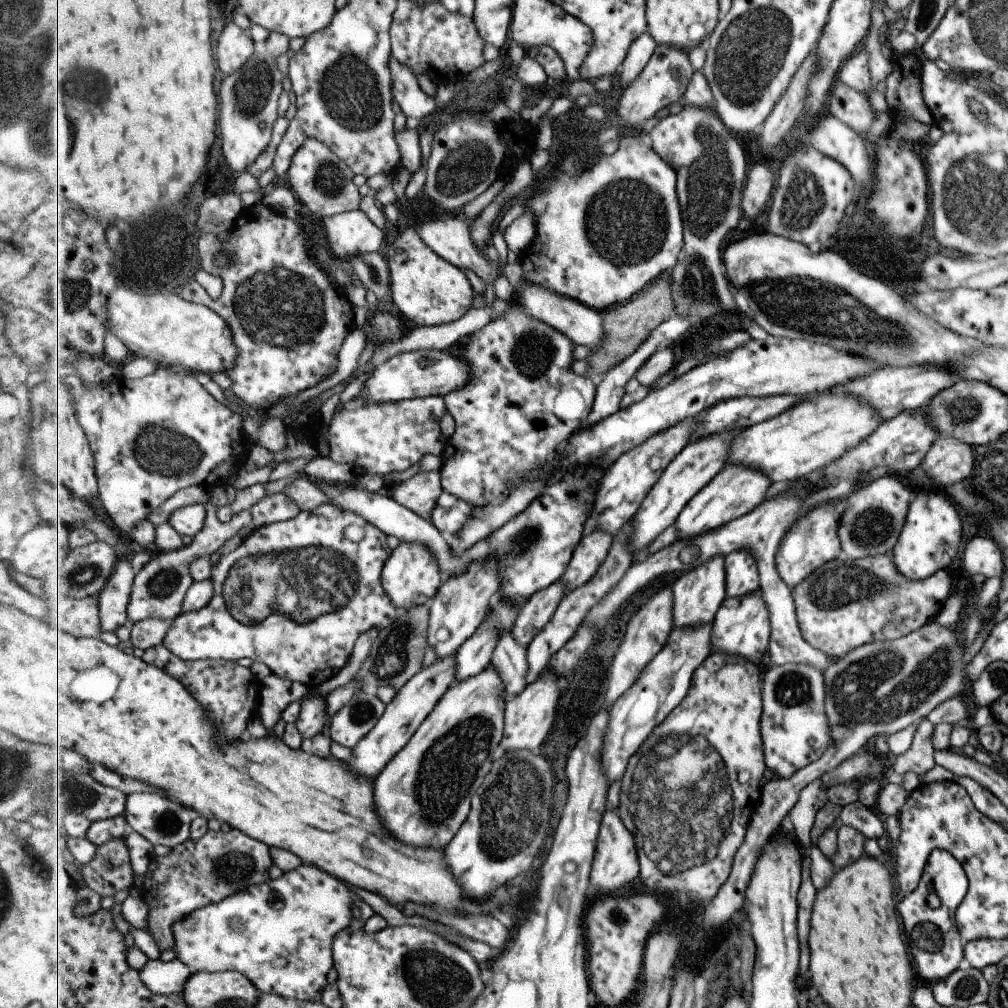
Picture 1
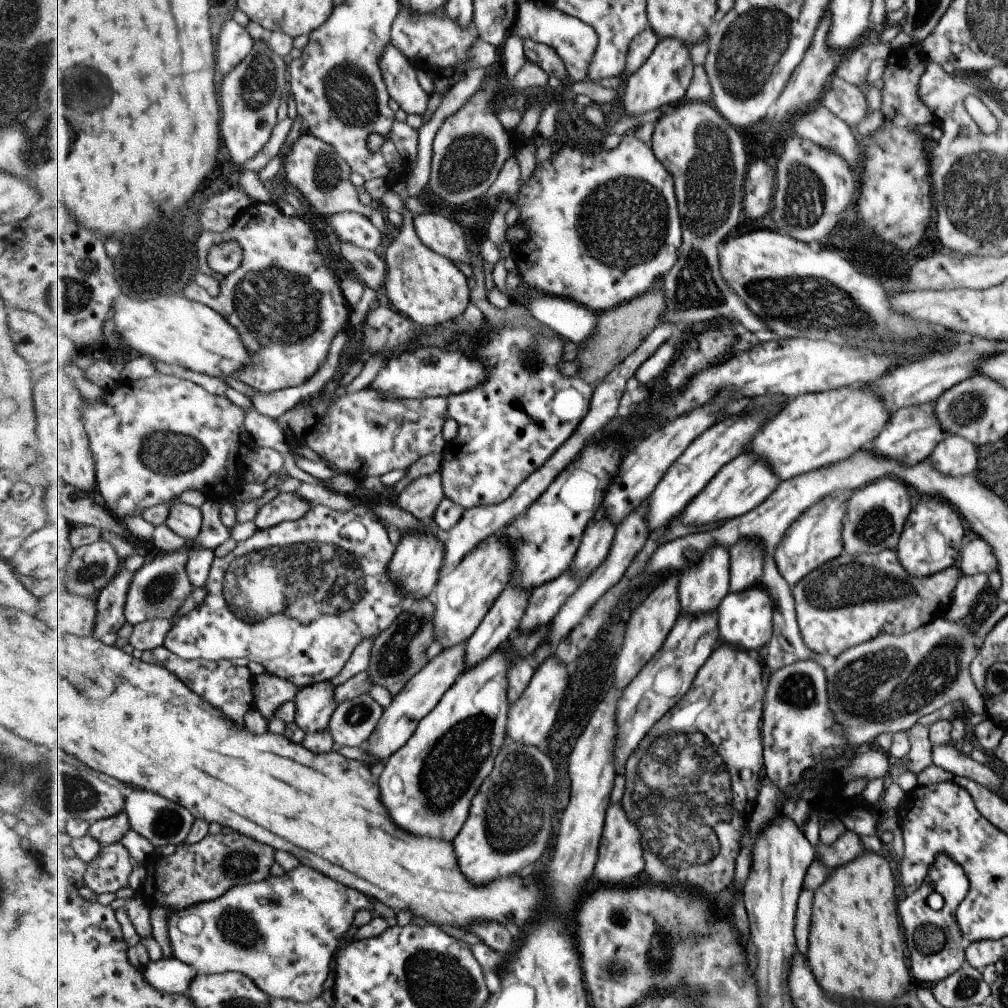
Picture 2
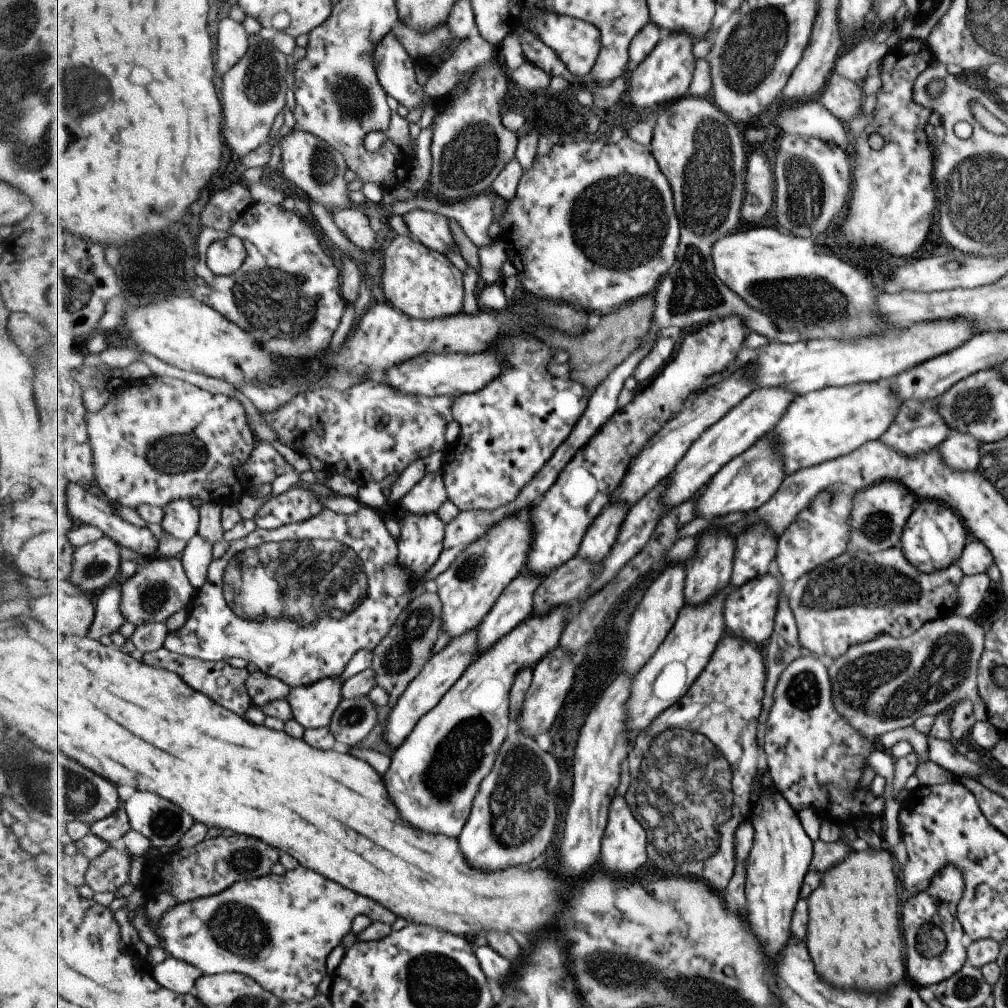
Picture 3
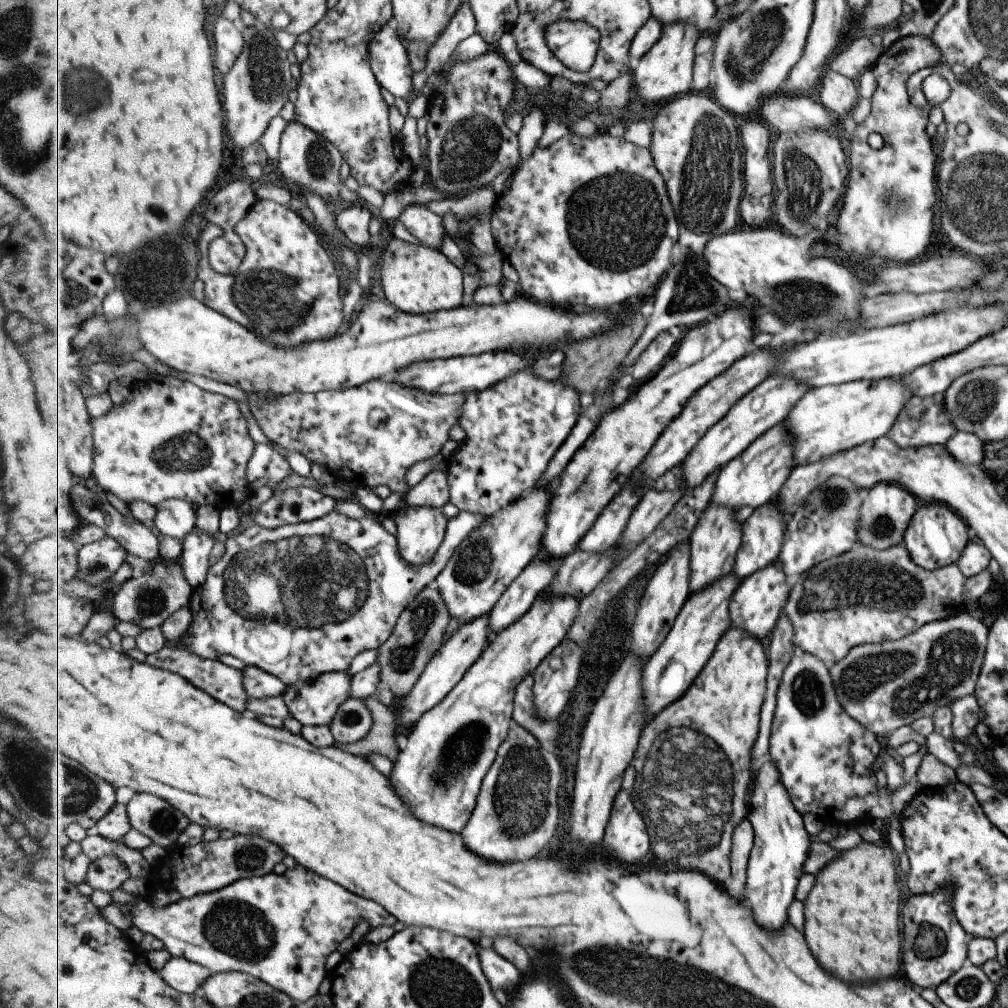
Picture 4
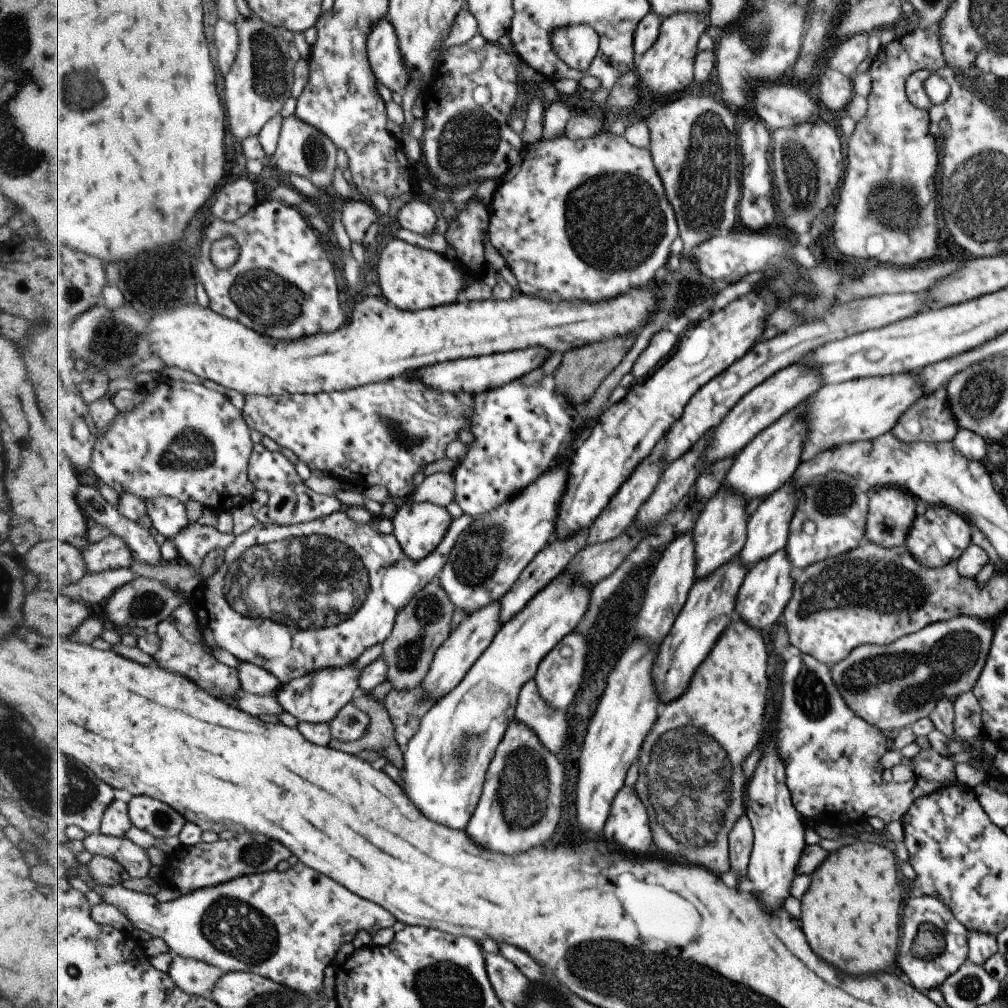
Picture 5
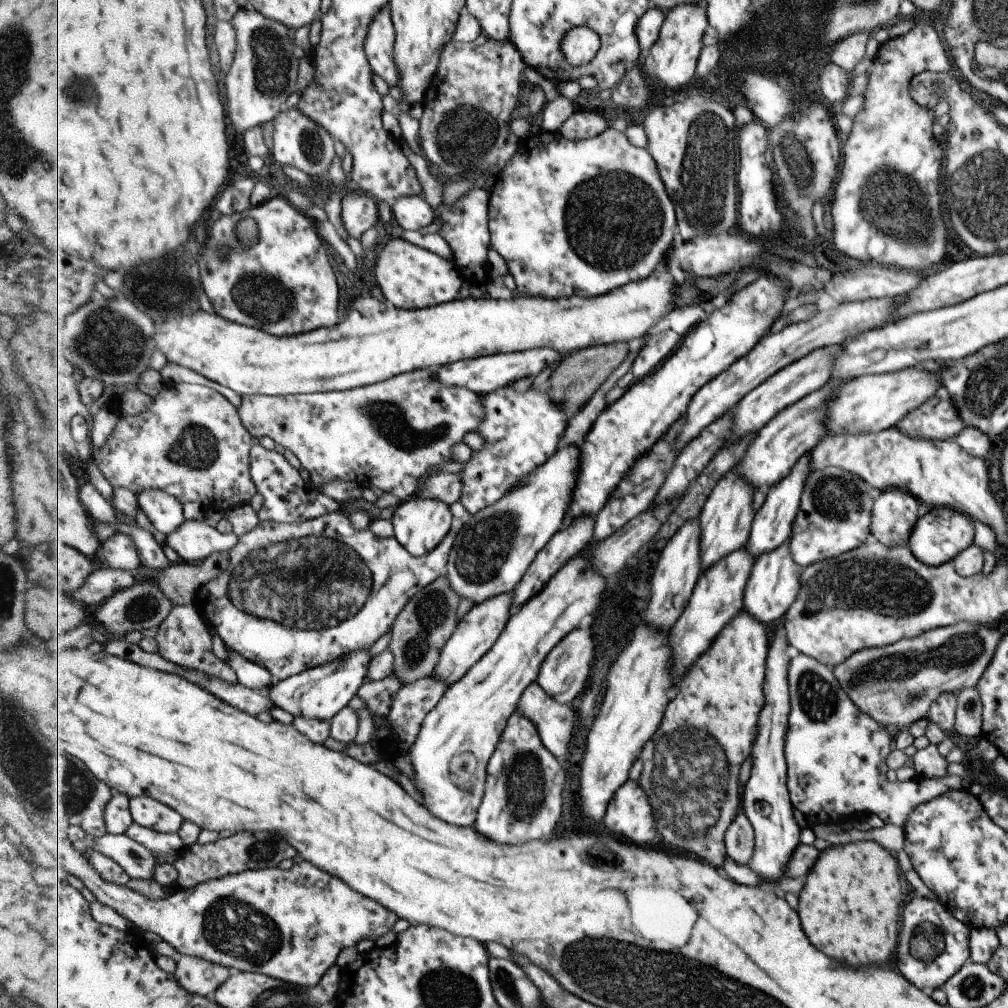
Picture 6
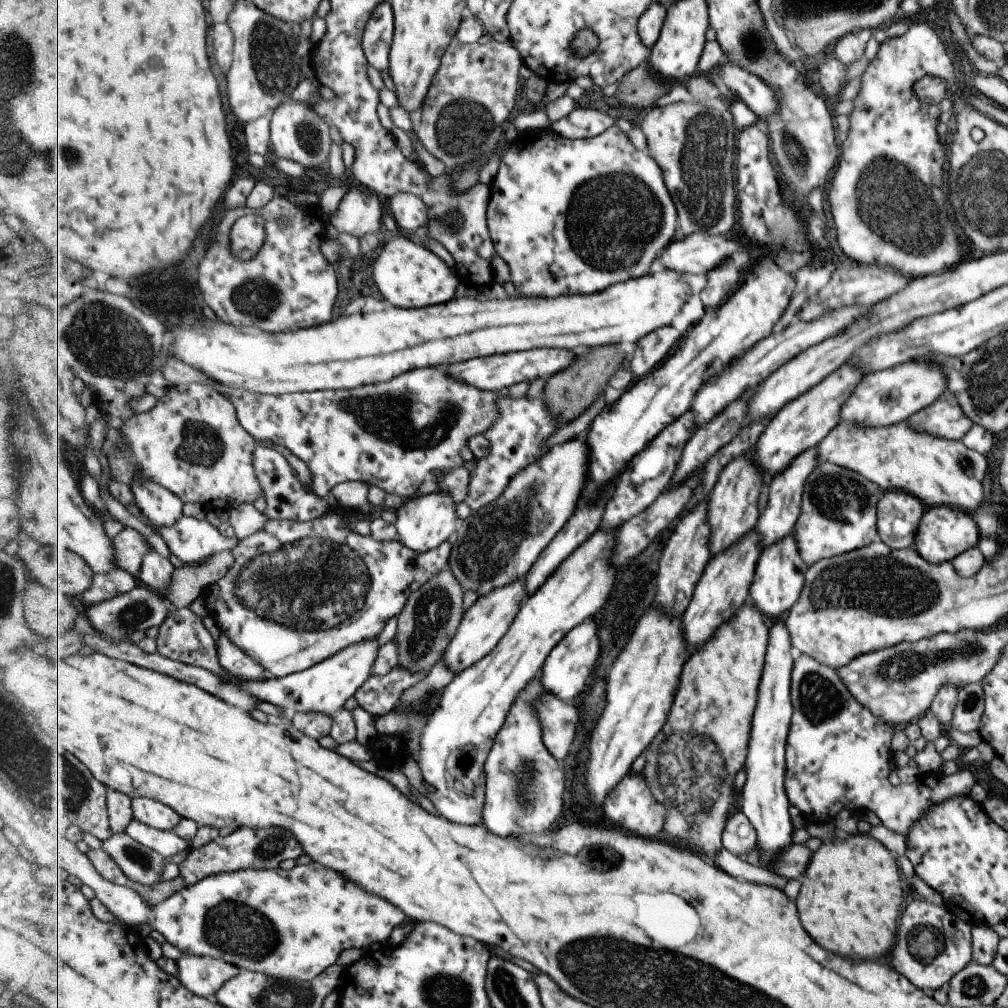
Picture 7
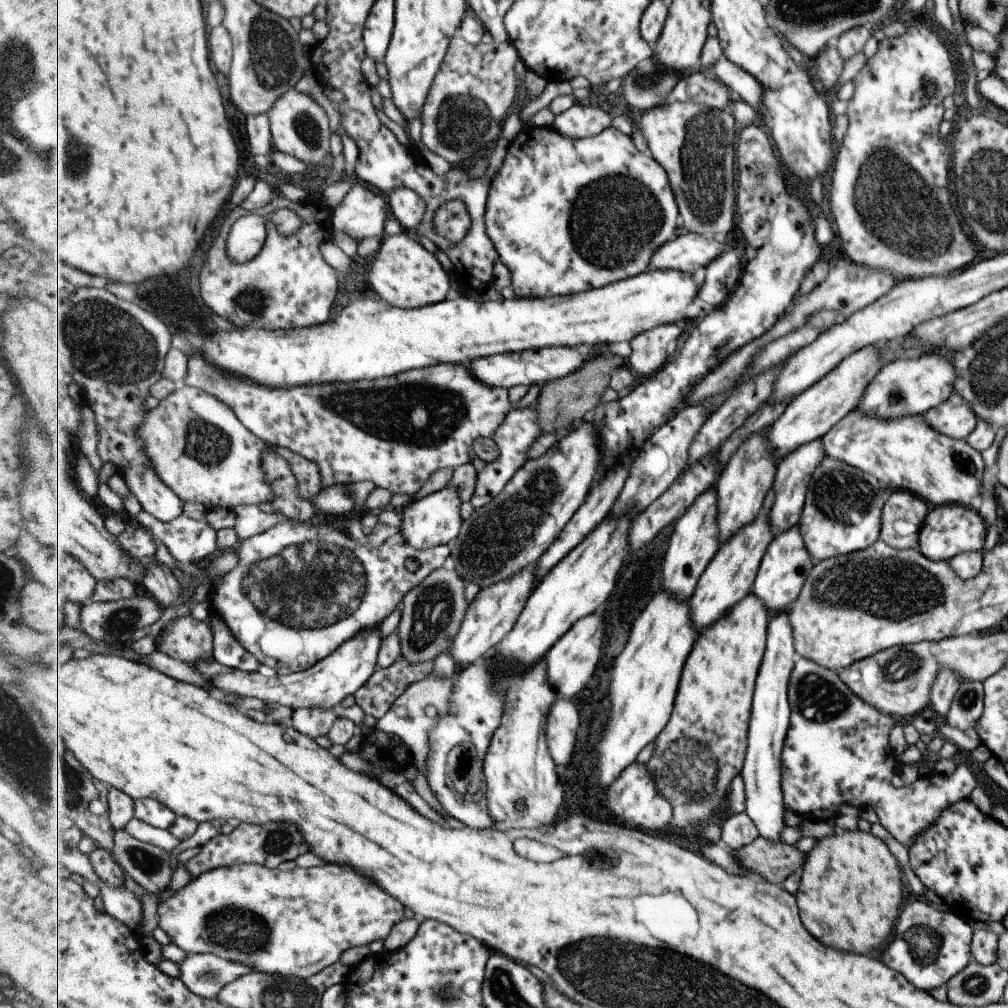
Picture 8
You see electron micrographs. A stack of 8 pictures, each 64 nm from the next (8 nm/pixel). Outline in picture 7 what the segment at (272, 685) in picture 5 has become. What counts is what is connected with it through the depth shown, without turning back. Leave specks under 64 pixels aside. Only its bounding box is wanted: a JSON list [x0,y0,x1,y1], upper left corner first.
[218,631,265,681]

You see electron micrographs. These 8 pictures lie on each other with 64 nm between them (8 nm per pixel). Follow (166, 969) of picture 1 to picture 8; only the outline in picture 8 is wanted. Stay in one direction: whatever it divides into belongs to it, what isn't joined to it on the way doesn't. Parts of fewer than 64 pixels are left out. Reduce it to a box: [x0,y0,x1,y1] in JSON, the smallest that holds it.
[182,953,254,999]

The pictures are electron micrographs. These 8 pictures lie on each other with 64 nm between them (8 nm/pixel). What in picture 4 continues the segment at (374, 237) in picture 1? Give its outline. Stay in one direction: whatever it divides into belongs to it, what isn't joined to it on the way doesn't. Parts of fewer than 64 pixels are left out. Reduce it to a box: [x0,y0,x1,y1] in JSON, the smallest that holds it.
[336,203,373,249]

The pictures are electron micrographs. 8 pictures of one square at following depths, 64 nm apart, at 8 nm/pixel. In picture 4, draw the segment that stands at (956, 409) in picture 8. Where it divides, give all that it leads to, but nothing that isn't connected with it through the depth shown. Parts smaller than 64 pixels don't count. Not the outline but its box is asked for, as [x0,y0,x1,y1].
[885,393,956,448]

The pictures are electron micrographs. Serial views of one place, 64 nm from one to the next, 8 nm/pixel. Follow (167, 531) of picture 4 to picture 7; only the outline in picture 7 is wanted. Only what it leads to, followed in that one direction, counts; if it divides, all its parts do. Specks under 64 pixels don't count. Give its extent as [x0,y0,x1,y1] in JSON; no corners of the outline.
[131,479,184,527]

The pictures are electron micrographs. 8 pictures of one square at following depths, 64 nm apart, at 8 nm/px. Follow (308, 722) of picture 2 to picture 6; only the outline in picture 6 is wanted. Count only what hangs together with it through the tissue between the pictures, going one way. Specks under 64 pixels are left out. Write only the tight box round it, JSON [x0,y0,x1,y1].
[267,649,372,722]

